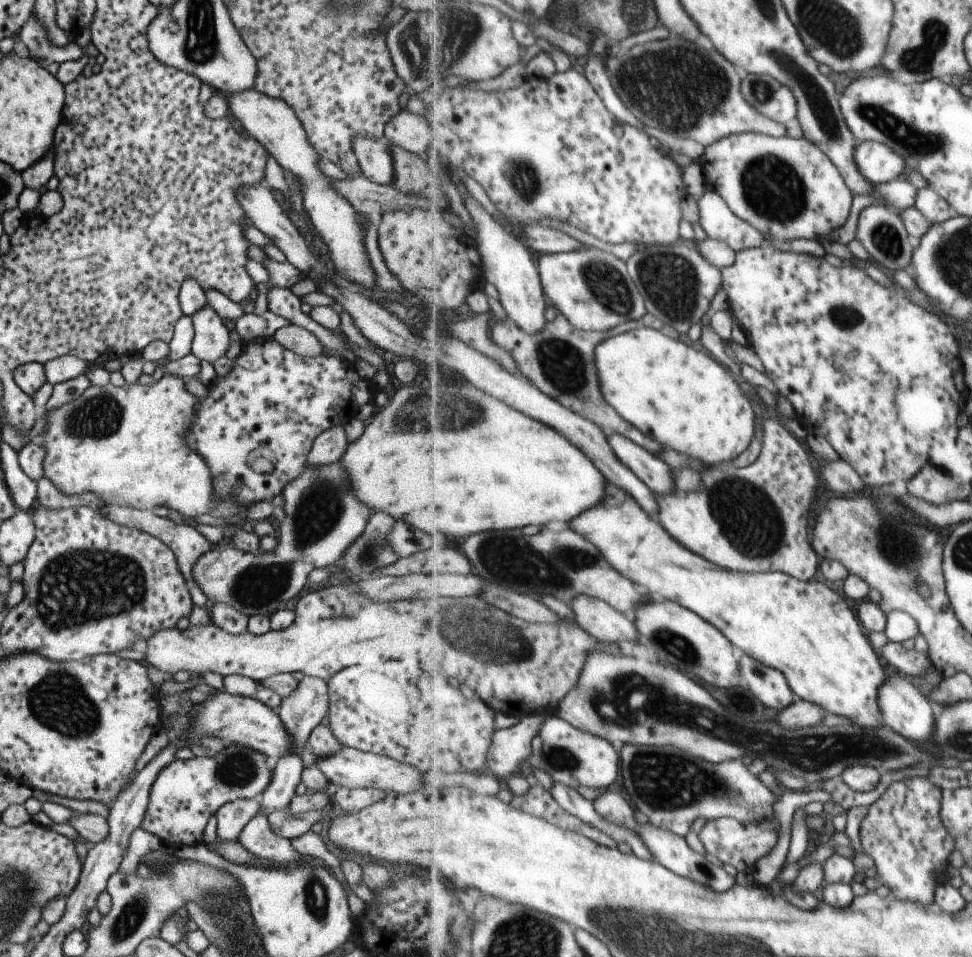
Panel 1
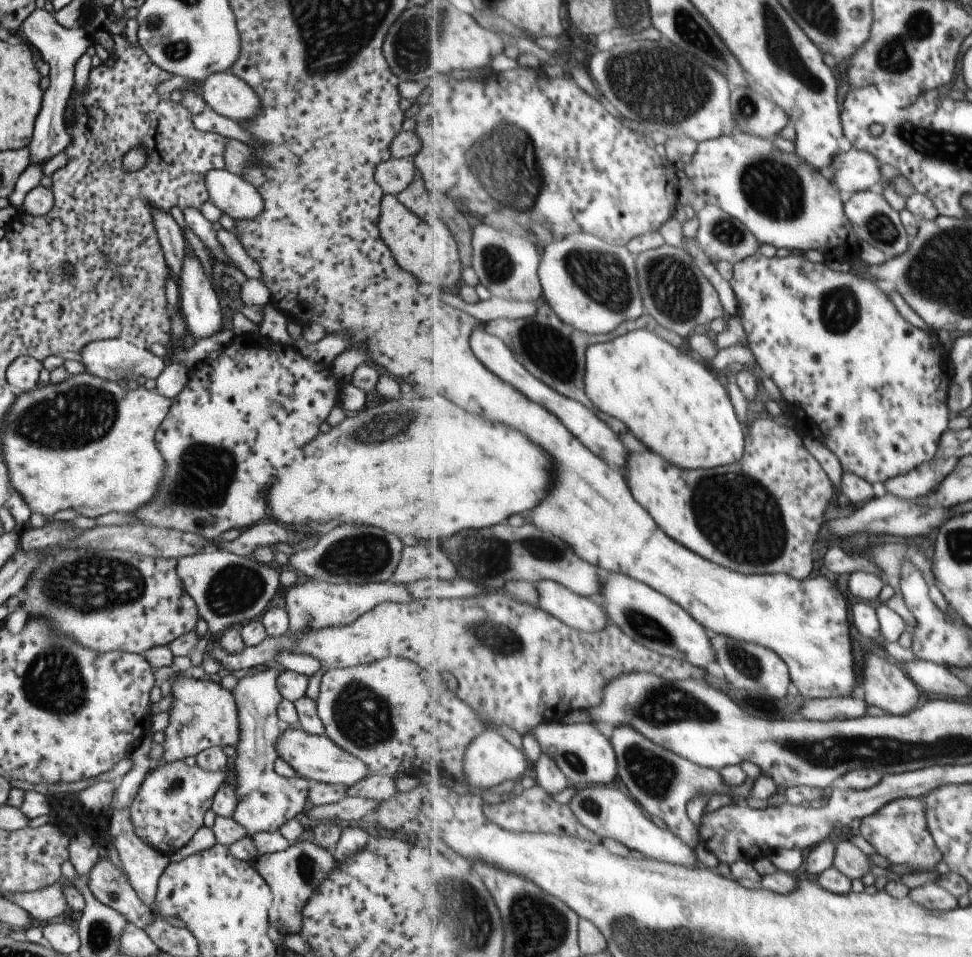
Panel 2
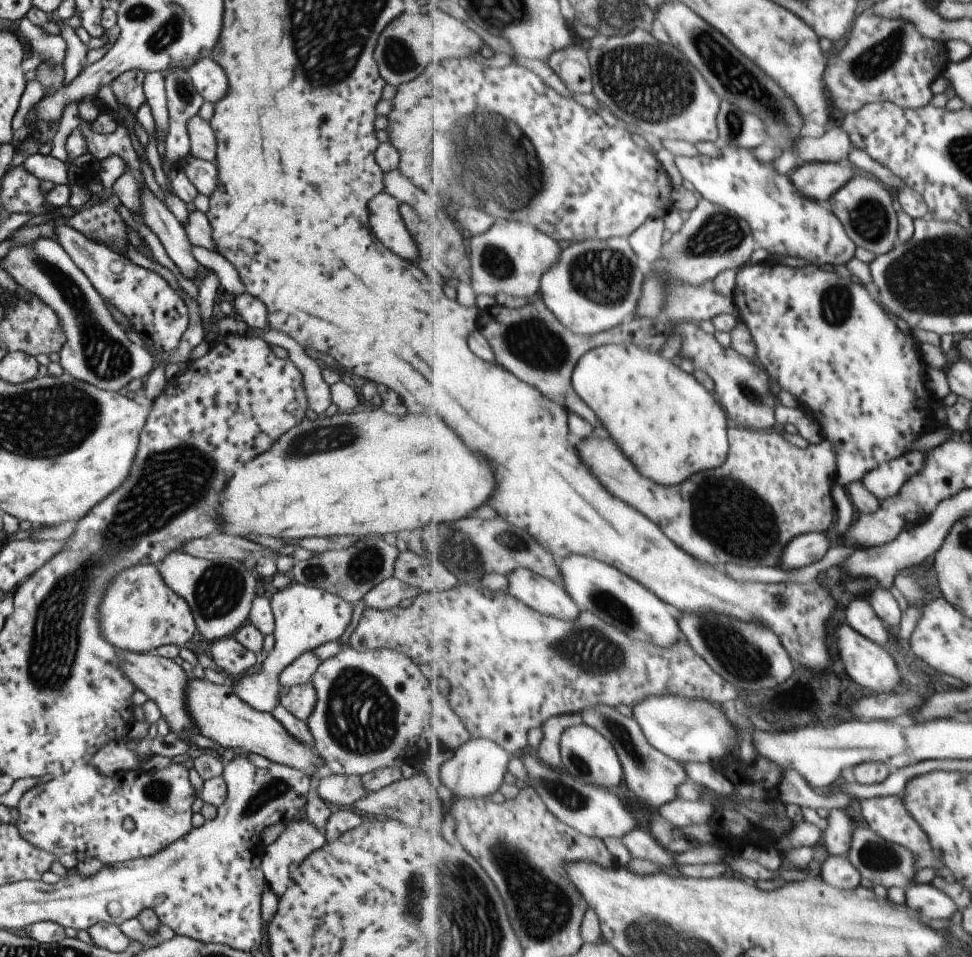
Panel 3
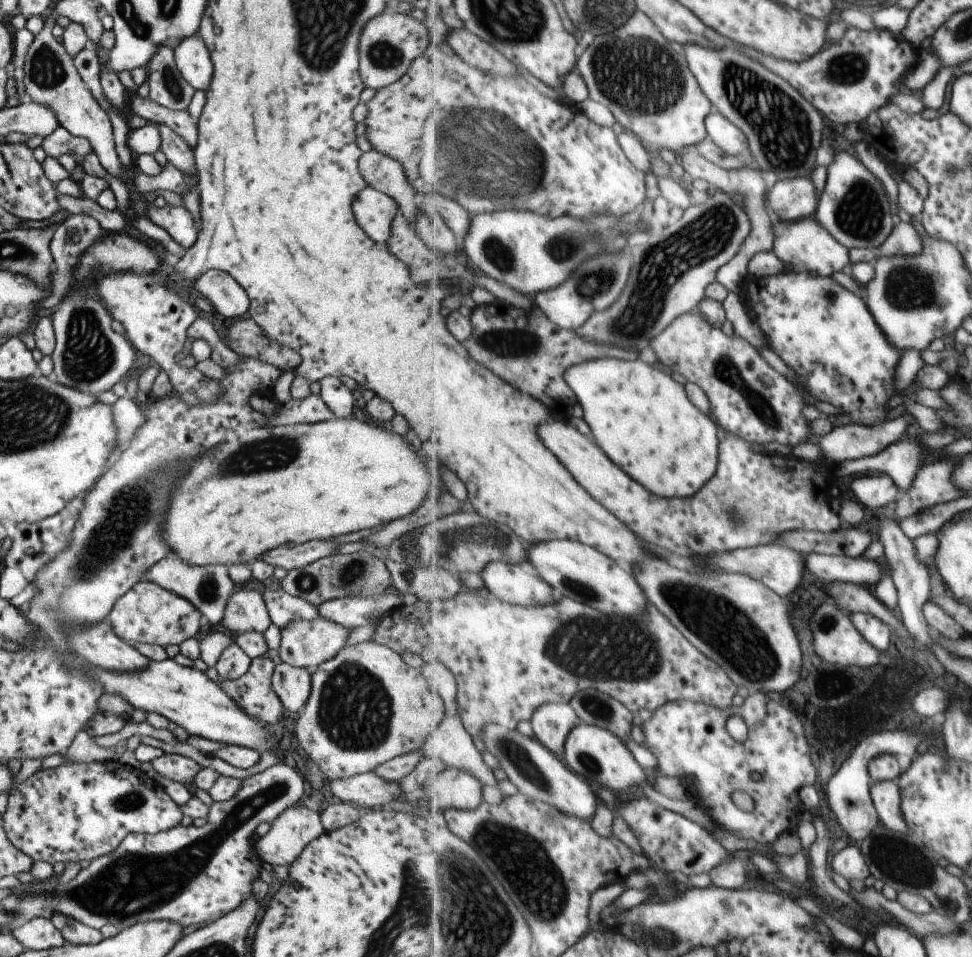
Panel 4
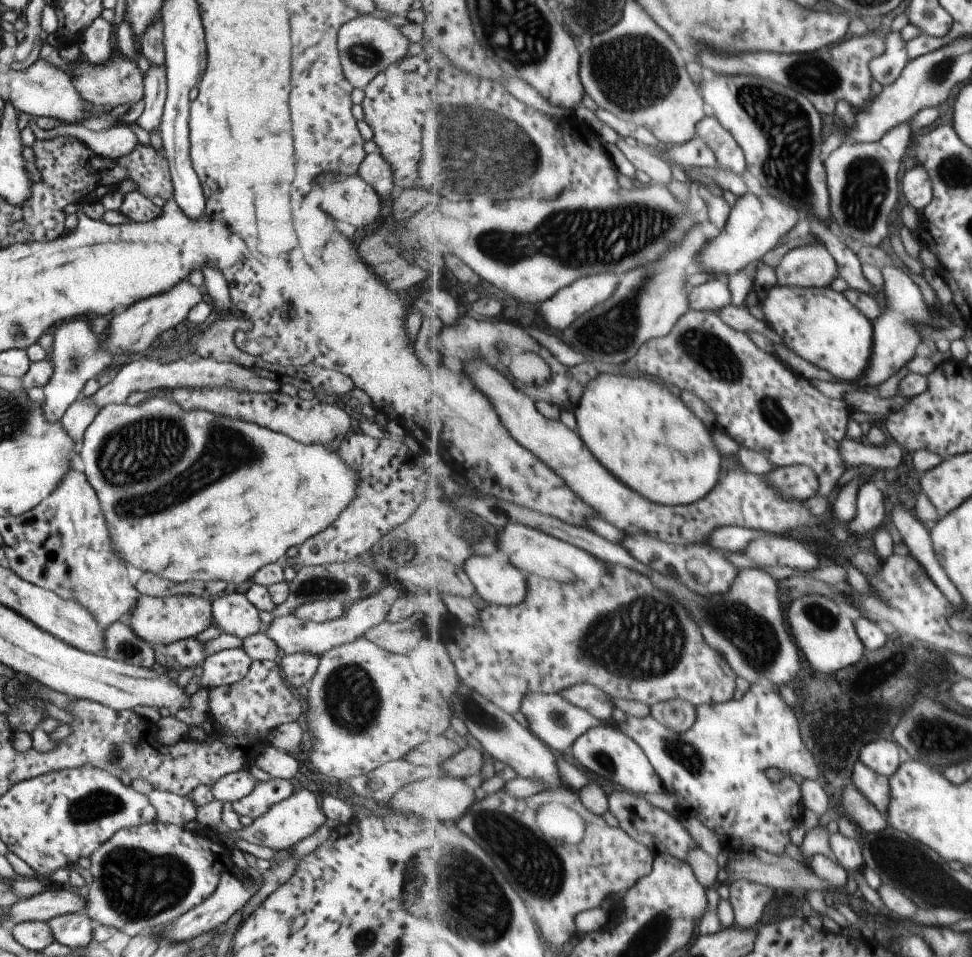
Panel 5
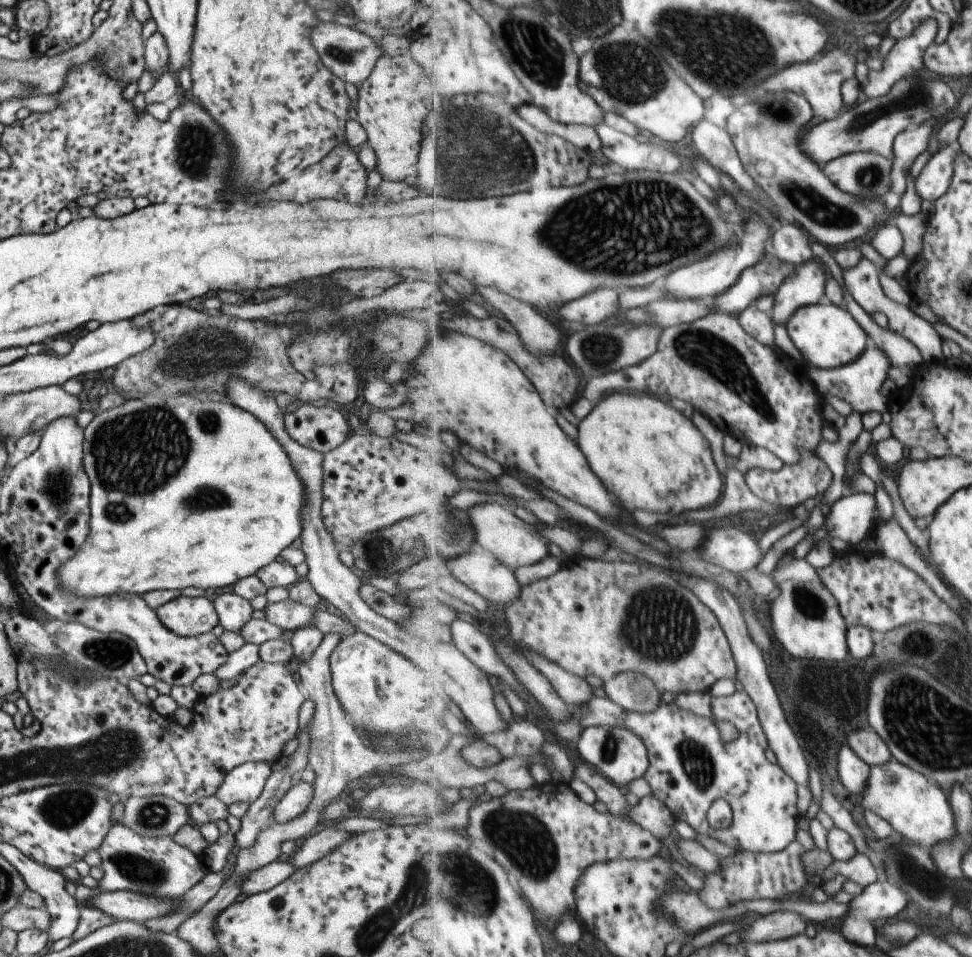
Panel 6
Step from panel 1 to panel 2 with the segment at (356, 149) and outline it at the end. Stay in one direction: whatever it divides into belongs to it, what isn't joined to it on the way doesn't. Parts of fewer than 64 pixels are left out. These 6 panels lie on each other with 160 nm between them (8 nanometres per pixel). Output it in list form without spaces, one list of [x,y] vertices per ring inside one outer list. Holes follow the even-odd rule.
[[[387,159],[374,170],[374,181],[385,195],[395,196],[414,180],[415,168],[410,159]]]

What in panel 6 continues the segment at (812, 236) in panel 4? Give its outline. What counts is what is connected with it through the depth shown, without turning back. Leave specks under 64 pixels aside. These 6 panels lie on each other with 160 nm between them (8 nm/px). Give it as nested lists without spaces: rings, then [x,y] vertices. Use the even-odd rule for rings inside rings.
[[[812,260],[795,265],[795,272],[785,278],[774,297],[770,313],[774,324],[786,327],[789,318],[801,306],[822,303],[825,300],[825,280],[825,270]]]

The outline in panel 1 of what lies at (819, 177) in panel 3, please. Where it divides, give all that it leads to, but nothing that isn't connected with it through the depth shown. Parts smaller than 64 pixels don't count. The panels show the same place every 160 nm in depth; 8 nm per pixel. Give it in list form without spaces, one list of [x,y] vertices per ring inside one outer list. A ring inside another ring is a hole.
[[[877,141],[857,144],[855,158],[864,177],[873,185],[888,183],[904,176],[908,166],[900,154]]]

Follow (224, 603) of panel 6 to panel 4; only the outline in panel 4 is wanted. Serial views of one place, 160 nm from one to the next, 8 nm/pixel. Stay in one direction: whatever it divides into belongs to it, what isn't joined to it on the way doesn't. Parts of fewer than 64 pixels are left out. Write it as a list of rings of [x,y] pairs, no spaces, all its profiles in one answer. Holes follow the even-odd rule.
[[[236,588],[228,596],[218,626],[231,634],[247,631],[262,633],[271,624],[260,593]]]

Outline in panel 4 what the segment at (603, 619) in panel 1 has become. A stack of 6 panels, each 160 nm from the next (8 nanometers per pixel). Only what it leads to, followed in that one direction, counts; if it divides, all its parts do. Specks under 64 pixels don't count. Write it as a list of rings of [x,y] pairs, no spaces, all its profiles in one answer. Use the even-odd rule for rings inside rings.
[[[491,561],[480,575],[484,578],[485,588],[508,603],[534,607],[556,601],[555,590],[545,579],[529,574],[517,563]]]

